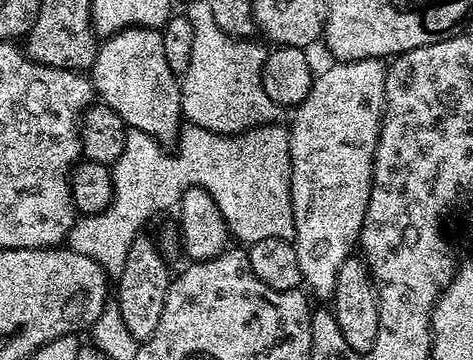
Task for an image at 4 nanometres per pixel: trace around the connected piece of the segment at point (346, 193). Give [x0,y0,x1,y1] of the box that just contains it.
[288,60,386,302]

